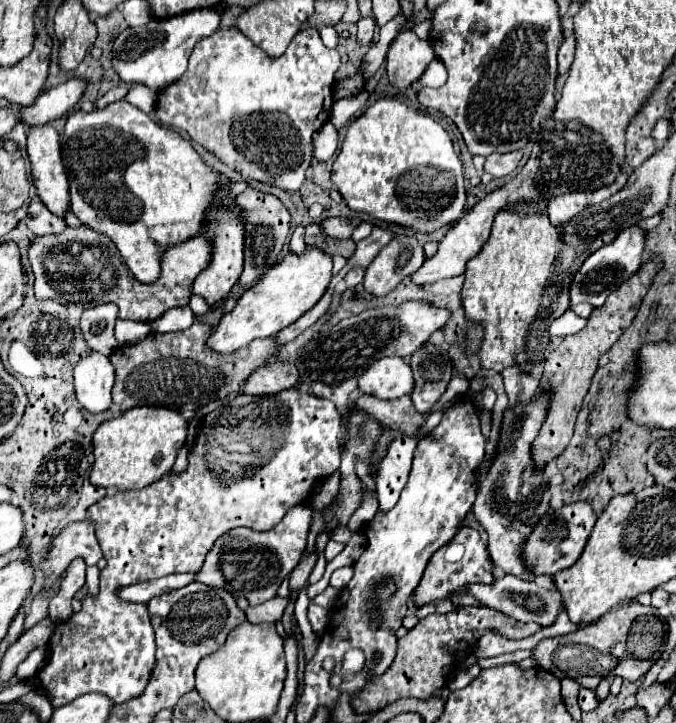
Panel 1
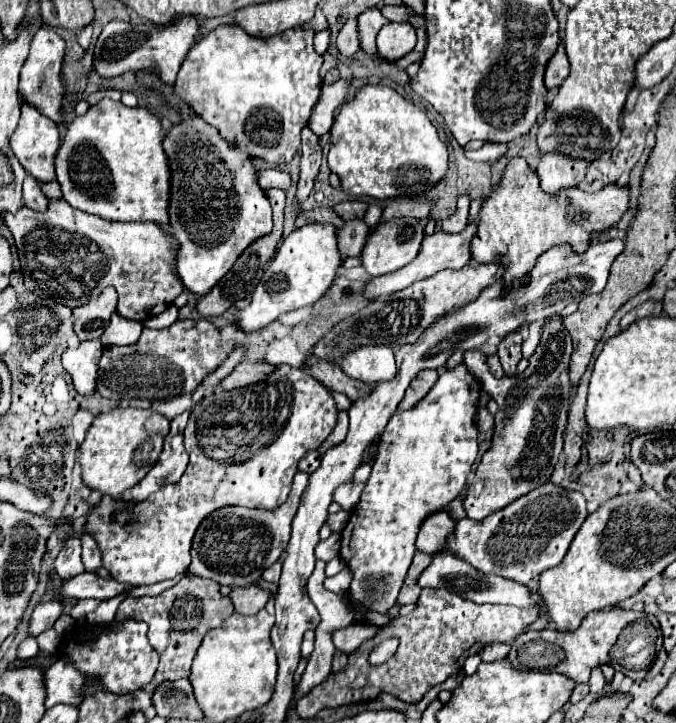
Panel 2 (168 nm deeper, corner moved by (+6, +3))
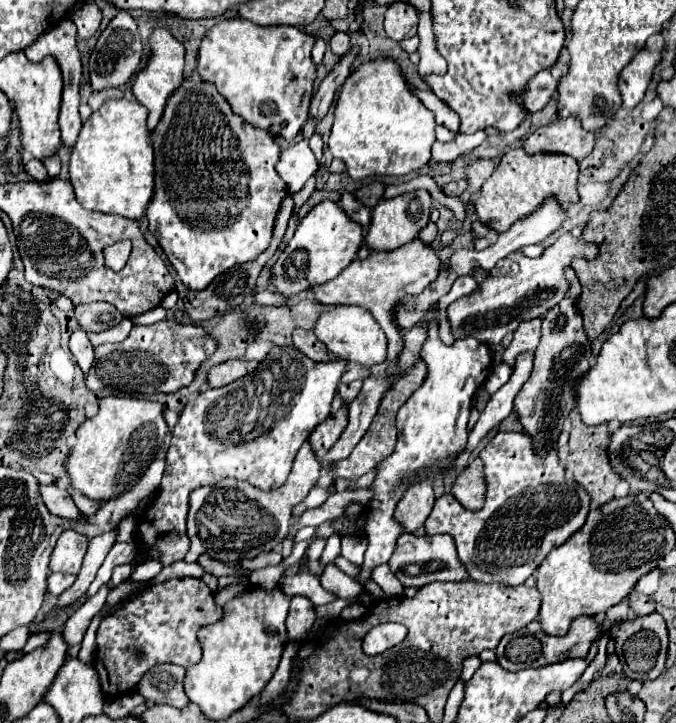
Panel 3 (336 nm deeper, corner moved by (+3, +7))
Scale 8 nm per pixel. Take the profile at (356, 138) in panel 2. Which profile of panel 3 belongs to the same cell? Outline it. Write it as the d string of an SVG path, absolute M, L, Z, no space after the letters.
M380 57L362 63L344 81L334 107L328 149L346 163L346 171L356 181L370 175L406 175L430 161L434 127L434 113L410 91L400 65Z

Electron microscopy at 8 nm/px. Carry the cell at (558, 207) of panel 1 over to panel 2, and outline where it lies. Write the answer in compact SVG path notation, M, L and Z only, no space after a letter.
M557 153L543 155L541 163L537 167L537 177L539 177L541 189L547 195L559 195L561 189L577 187L585 179L587 165L589 163L585 163L585 161L567 159Z

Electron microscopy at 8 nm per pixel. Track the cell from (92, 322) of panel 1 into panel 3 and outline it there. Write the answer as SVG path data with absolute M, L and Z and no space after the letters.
M100 301L90 305L78 305L76 319L84 327L84 331L104 331L118 325L124 319L124 315L120 315L116 307Z

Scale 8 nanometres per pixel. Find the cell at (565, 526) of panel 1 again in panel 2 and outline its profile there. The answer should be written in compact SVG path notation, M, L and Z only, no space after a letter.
M547 481L543 487L533 489L529 495L513 501L503 511L493 513L483 521L459 519L455 533L449 539L449 549L487 575L497 573L519 583L529 583L545 569L563 561L587 515L585 497L581 493L565 491Z

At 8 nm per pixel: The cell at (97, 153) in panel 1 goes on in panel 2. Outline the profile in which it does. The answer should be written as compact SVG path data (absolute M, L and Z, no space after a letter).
M101 99L85 115L75 117L55 155L57 181L71 207L109 221L153 221L169 225L169 157L163 149L159 119L143 107L125 107L121 101Z

